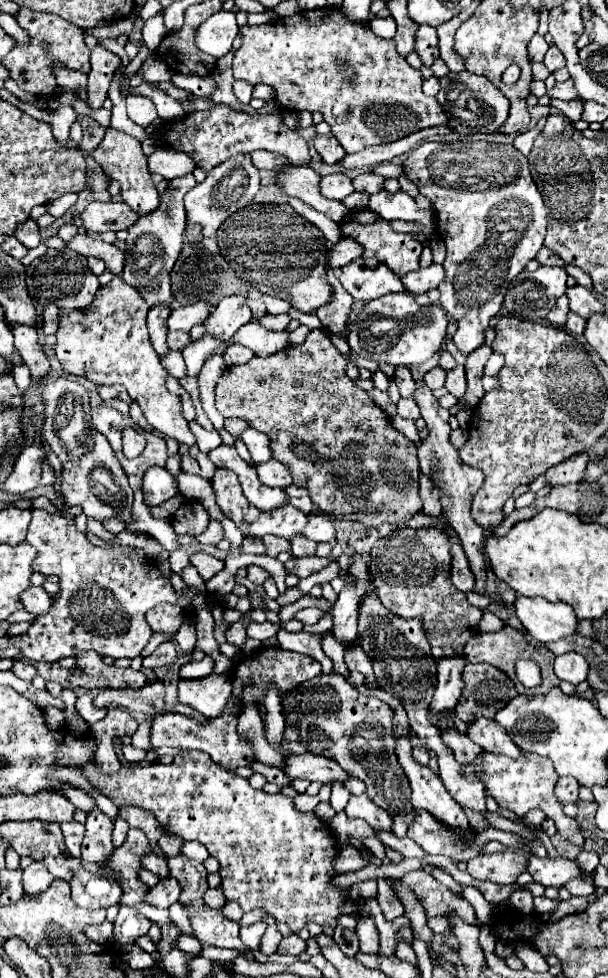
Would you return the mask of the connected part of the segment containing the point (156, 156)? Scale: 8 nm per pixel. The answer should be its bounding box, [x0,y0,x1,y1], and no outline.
[148,148,196,180]

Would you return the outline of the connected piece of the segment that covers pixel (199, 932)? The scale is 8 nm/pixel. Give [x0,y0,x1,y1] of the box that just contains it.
[190,912,248,950]

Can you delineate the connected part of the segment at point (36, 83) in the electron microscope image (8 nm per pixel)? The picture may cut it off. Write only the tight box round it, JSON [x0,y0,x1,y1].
[4,8,90,96]

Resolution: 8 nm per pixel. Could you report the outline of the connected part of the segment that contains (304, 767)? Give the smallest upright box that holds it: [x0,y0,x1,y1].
[282,752,346,784]

